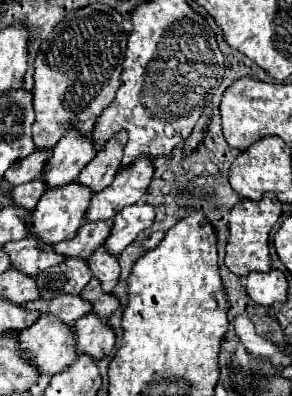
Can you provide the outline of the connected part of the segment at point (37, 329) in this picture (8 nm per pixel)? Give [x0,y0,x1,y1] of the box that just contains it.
[19,316,77,376]

